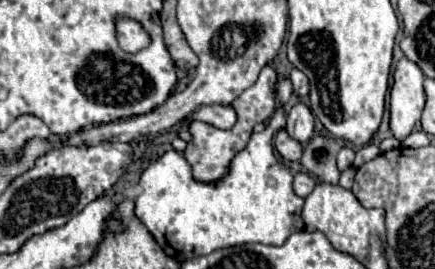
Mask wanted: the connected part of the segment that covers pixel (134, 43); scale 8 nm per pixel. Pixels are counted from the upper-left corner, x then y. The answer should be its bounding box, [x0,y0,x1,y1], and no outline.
[115,18,151,54]

